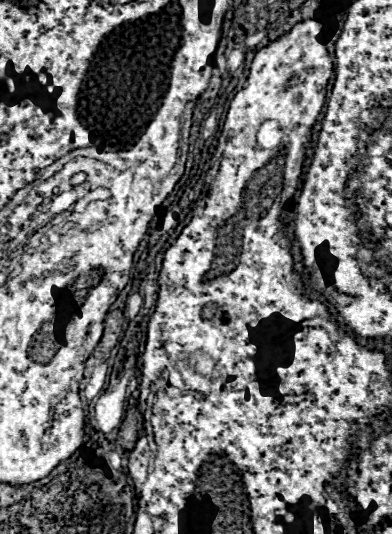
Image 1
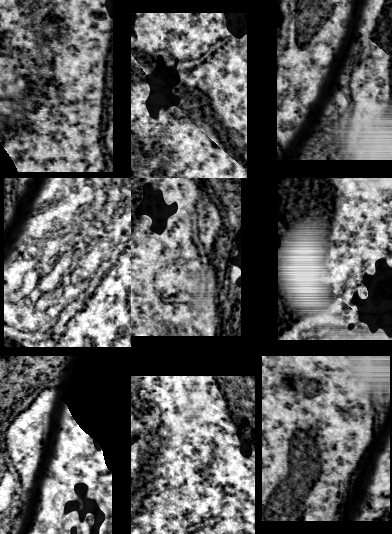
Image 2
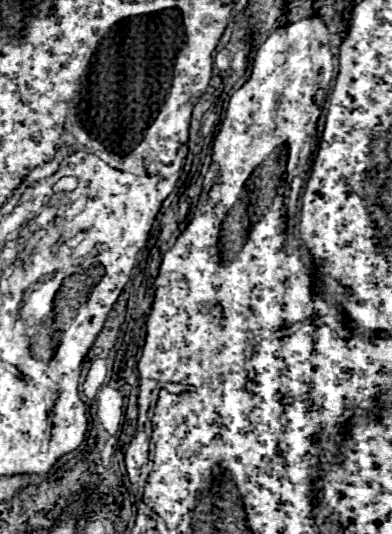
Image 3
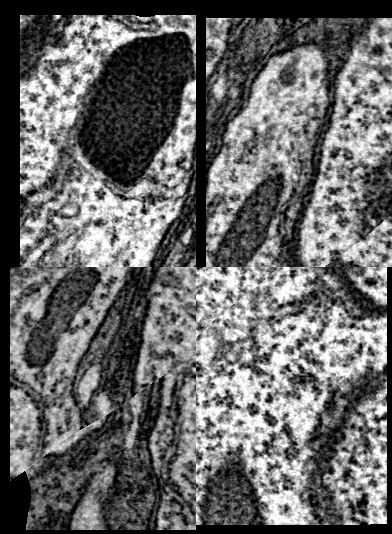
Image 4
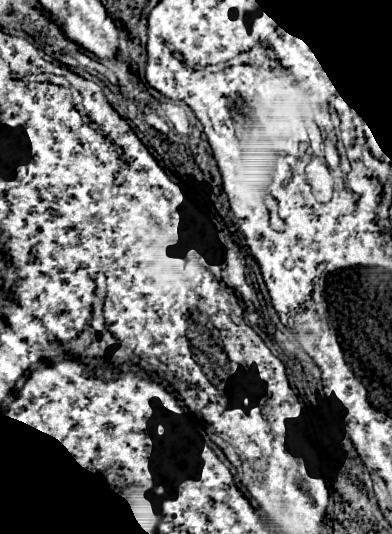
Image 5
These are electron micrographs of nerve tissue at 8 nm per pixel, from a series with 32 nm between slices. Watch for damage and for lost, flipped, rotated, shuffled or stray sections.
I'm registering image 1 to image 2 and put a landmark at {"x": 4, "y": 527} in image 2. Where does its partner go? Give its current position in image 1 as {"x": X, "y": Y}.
{"x": 101, "y": 346}

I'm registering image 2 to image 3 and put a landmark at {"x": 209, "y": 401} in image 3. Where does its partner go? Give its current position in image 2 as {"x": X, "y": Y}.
{"x": 149, "y": 292}

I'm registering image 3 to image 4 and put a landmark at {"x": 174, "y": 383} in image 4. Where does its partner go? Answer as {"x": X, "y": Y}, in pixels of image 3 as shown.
{"x": 150, "y": 399}

